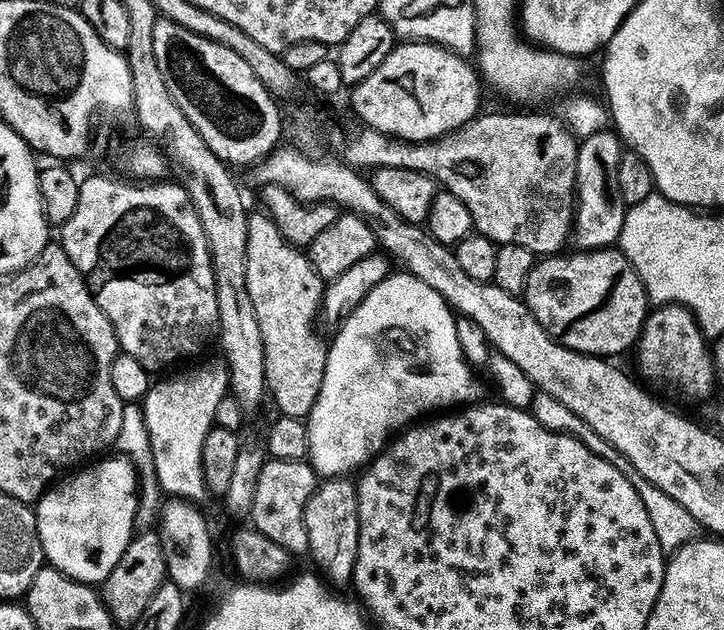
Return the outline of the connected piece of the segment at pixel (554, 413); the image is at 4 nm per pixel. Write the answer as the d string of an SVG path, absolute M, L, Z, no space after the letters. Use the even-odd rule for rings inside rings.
M537 391L530 411L535 420L542 422L542 426L546 426L546 430L567 432L569 436L576 436L591 452L598 454L598 458L606 458L606 462L610 462L610 466L614 466L614 470L619 470L629 480L630 486L634 486L634 490L638 490L638 498L642 498L642 506L646 506L646 514L650 516L650 522L654 526L654 534L658 536L658 542L665 554L676 552L682 546L686 546L692 540L697 539L698 523L690 516L690 512L685 507L680 506L678 502L674 502L673 498L664 494L662 490L658 490L658 487L652 486L634 468L625 454L620 453L610 442L606 442L605 438L596 434L590 426L584 424L582 418L568 410L562 402L556 401L546 392Z

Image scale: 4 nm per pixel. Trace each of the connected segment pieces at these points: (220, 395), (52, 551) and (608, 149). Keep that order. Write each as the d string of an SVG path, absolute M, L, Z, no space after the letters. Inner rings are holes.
M208 362L192 370L175 376L174 380L168 380L158 385L156 383L149 389L142 402L144 418L149 432L149 444L154 469L158 478L161 491L169 497L184 499L196 504L202 504L210 493L205 486L205 476L202 470L202 448L206 442L206 436L215 427L218 406L229 395L230 380L226 366L221 362Z
M117 459L73 471L49 488L34 508L45 561L80 584L103 585L114 574L114 566L122 562L136 530L141 477L132 460Z
M605 130L598 134L585 137L580 143L578 166L576 167L576 207L574 209L574 231L572 242L579 251L596 251L602 248L615 247L625 226L626 210L618 203L614 195L611 180L612 171L615 171L624 153L624 146L619 135L612 130Z

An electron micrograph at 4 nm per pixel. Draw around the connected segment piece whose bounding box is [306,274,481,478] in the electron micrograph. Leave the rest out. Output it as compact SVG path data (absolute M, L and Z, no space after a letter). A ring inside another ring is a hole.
M393 274L389 276L387 280L382 281L377 288L370 290L370 294L365 300L353 310L347 320L339 325L336 333L340 333L337 334L336 341L331 341L328 349L326 378L322 382L322 394L318 398L314 410L309 414L306 421L308 425L308 437L310 438L308 460L316 472L317 477L351 477L353 475L351 472L357 471L356 473L359 473L365 466L371 465L372 461L384 451L389 441L391 441L401 430L415 425L417 421L427 417L429 414L440 414L445 410L455 409L457 406L468 406L481 399L480 388L476 385L475 378L472 377L474 368L468 364L467 358L465 358L463 354L462 346L460 346L458 342L458 331L455 325L458 317L457 313L453 311L451 305L449 305L443 297L438 295L434 290L430 290L430 286L426 286L426 282L422 282L417 276L411 274L403 275L404 276Z

